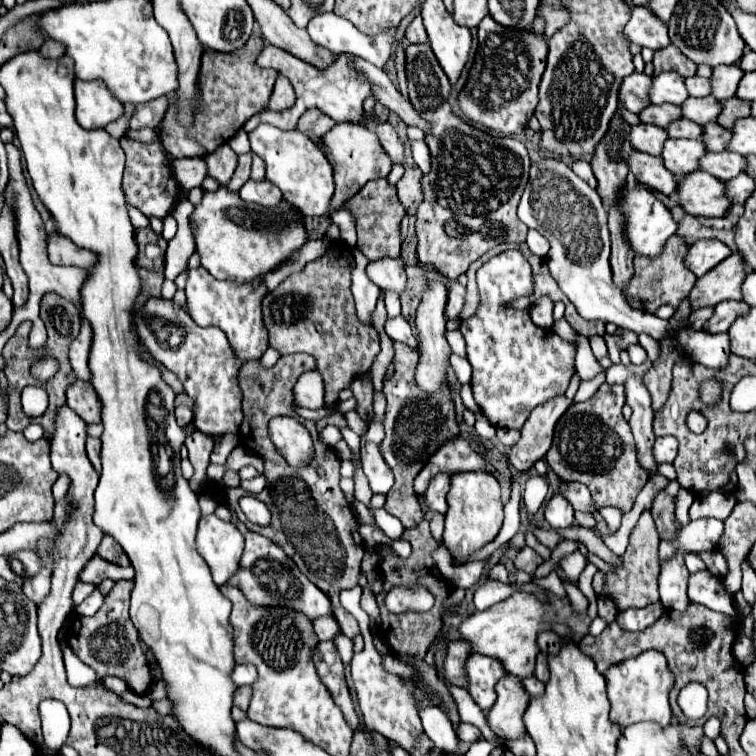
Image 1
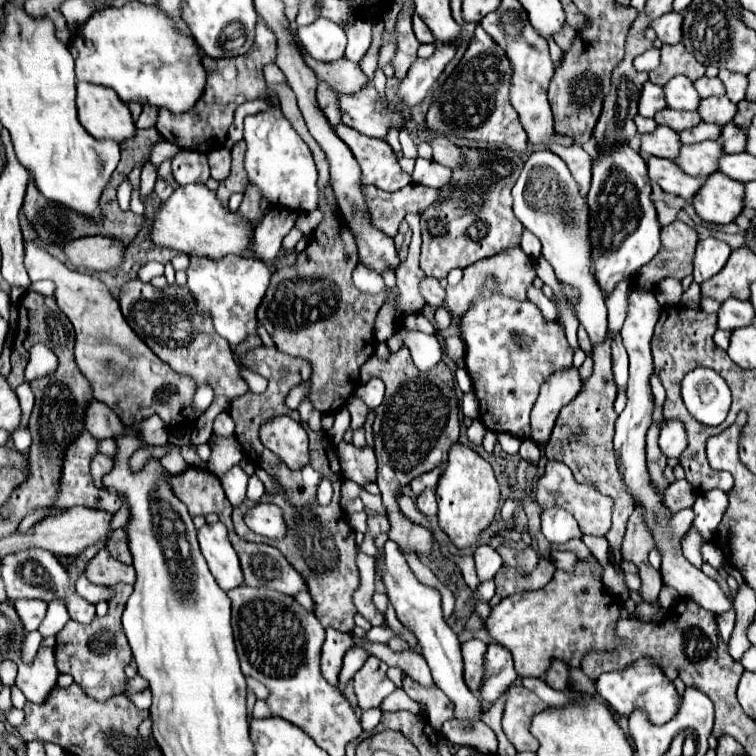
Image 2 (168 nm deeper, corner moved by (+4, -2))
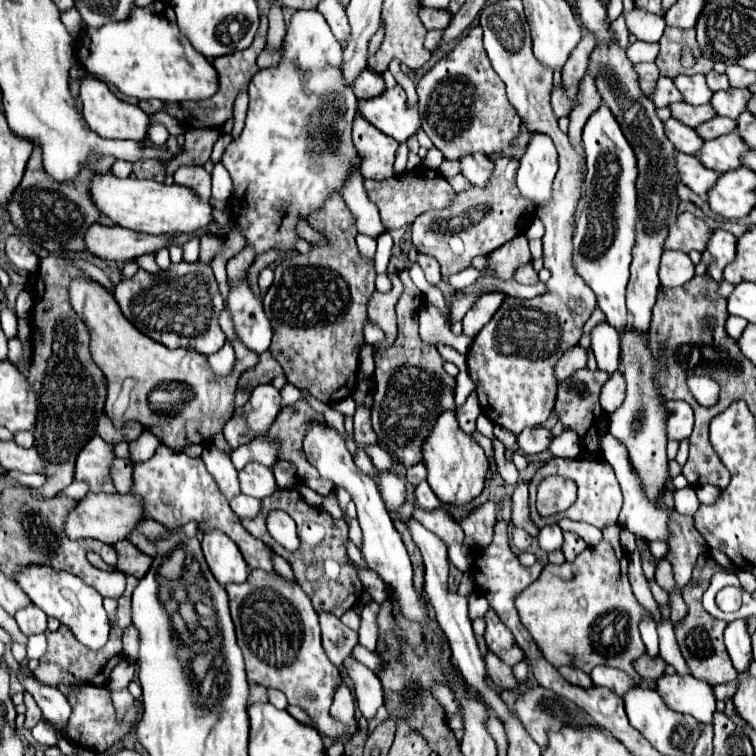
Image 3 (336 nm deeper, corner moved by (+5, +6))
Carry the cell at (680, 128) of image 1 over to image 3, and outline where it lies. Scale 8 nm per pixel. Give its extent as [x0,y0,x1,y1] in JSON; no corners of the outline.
[696,116,734,140]

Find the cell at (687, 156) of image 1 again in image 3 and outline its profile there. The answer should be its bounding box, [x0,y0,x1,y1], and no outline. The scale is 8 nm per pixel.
[696,132,748,174]

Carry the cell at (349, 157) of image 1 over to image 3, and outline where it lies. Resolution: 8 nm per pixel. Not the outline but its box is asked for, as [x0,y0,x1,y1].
[352,116,398,180]

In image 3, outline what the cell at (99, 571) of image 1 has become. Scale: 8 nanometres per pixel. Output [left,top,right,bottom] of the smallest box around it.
[112,540,152,578]

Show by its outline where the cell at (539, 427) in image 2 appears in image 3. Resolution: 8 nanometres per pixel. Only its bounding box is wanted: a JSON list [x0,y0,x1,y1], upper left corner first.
[554,346,586,382]

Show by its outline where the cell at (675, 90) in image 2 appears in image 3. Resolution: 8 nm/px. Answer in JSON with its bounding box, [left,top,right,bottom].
[674,74,710,106]

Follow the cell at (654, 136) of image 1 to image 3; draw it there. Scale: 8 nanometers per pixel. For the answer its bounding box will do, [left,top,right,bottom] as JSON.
[664,118,702,154]

